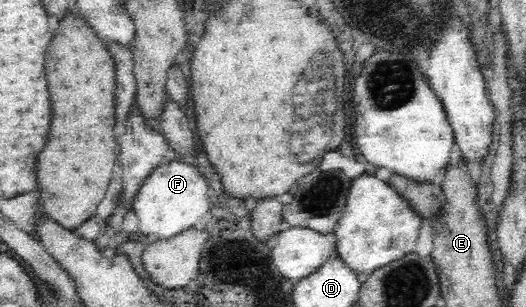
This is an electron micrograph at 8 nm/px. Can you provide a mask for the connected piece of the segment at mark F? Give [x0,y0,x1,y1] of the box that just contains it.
[133,159,211,239]

